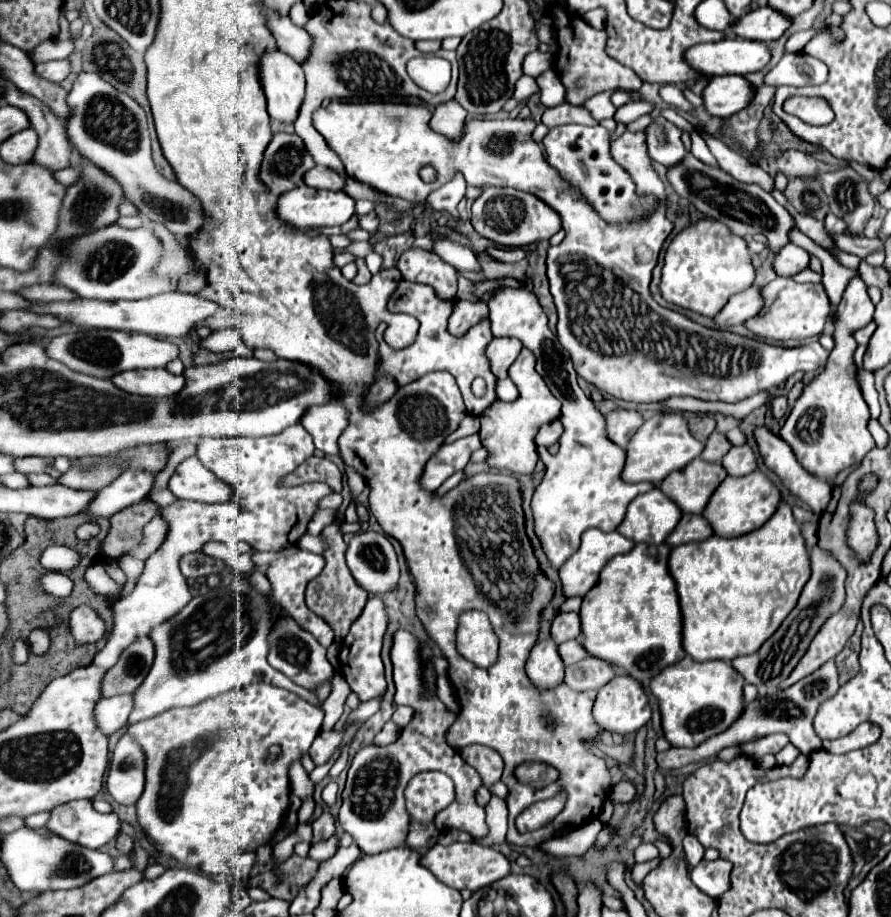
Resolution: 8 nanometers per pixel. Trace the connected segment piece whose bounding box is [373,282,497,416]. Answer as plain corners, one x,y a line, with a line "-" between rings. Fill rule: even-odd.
411,282
411,294
393,292
389,296
389,302
395,302
397,312
405,312
405,314
415,316
421,322
421,326
419,326
419,334
417,334
415,344
411,344
405,350
393,350
391,346
385,344
383,338
377,340
379,342
379,366
375,370
373,382
377,382
379,374
387,374
387,376
391,376
397,382
397,386
403,386
403,384
409,384
409,382
425,376
427,372
447,370
447,372
451,372
455,376
455,380
457,380
457,384
461,388
461,394
463,394
463,400
465,400
465,406
467,406
469,414
481,416
483,410
497,400
497,392
495,392
497,378
491,374
489,364
483,358
483,348
493,338
491,330
489,330
489,320
483,318
481,322
477,322
475,326
471,326
463,336
453,336
447,330
447,320
449,320
449,316
453,312
455,298
453,300
443,300
443,298
437,296
437,292
435,292
433,286
419,284
419,282
-
477,376
485,378
485,382
487,382
487,392
485,392
482,398
475,398
471,394
471,382

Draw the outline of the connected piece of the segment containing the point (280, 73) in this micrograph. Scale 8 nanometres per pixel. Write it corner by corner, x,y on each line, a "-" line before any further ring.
277,50
261,58
259,76
267,96
267,112
271,120
295,122
305,96
303,68

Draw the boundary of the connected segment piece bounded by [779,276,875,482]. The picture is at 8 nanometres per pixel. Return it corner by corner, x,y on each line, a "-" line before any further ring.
853,276
835,312
835,332
833,332
835,348
827,360
825,372
805,386
803,394
793,404
793,410
787,416
783,428
779,430
779,436
787,440
787,444
793,448
799,464
805,470
813,472
817,478
825,478
825,482
831,482
835,478
833,474
839,474
851,468
853,464
859,464
865,458
865,454
875,446
875,440
867,430
869,410
867,404
863,402
855,378
853,352
857,348
857,342
851,336
857,328
863,328
865,324
871,322
873,310
875,306
867,294
867,284
863,282
861,276

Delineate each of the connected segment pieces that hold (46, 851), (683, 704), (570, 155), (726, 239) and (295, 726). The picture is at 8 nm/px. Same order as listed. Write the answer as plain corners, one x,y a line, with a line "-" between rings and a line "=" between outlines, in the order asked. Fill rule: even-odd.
23,826
3,836
1,860
7,866
7,872
19,890
43,892
43,890
77,888
97,876
109,874
113,870
115,858
101,850
87,850
83,846
71,846
71,842
63,842
63,838
55,838
55,834
47,834
47,830
43,828
31,830
=
689,656
667,666
649,684
651,694
659,702
663,736
671,746
697,746
699,742
723,732
739,716
743,708
743,678
731,668
729,662
709,660
695,662
=
565,124
549,128
543,138
547,162
555,166
563,178
567,178
573,186
577,186
585,198
595,206
599,216
607,222
623,222
629,218
639,218
651,212
657,204
655,198
641,198
635,194
635,184
627,178
625,170
621,170
611,154
609,154
609,132
603,126
581,126
581,124
=
701,220
673,238
665,254
659,288
667,302
713,318
733,294
747,290
753,280
755,268
745,240
731,234
731,230
721,222
=
257,682
251,686
245,686
239,690
229,690
229,692
215,696
215,698
203,700
203,702
199,702
199,706
189,706
187,710
167,710
167,714
159,714
159,718
151,718
147,722
139,722
135,726
129,726
127,732
131,734
135,744
145,754
145,792
141,794
141,798
137,802
139,826
143,828
149,842
159,852
173,856
175,860
179,860
181,864
185,864
193,870
201,870
201,874
213,874
213,876
221,874
235,854
257,850
259,846
263,846
263,838
267,838
267,834
273,834
279,828
279,818
283,818
283,810
289,808
289,794
291,794
289,776
287,776
289,762
299,760
301,754
305,754
309,750
315,736
321,732
321,724
323,724
323,710
321,708
315,708
313,704
309,704
307,700
299,698
297,694
293,694
285,688
-
273,744
279,744
283,748
283,752
275,760
269,760
269,746
273,746

